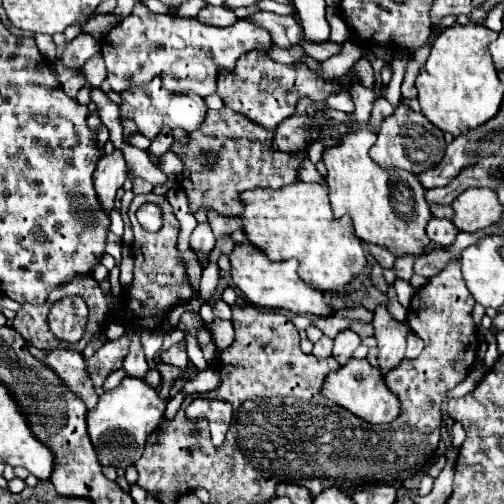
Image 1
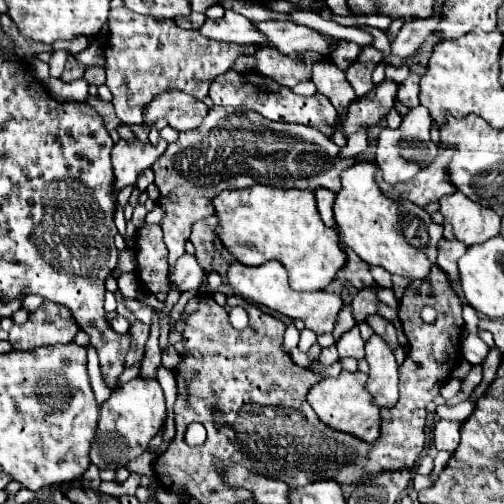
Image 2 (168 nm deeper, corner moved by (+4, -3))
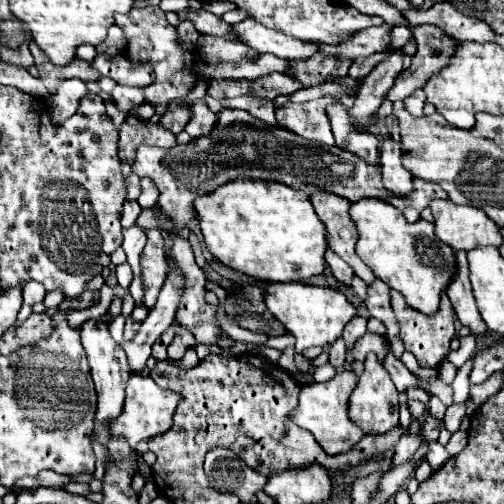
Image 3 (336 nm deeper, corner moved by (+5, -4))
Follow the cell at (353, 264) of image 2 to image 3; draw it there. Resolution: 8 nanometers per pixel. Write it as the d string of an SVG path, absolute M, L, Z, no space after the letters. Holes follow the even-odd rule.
M326 250L326 262L328 262L328 266L330 266L336 280L340 280L340 282L344 282L348 286L352 284L354 270L342 258L338 258L338 254L334 254L332 250Z

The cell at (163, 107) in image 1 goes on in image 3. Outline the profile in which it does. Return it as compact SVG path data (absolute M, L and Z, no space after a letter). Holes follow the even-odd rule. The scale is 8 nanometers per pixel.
M192 104L192 108L190 108L190 120L188 120L188 124L184 126L184 130L192 136L192 138L196 138L196 136L200 136L200 132L204 132L204 130L208 130L208 134L210 134L210 130L212 130L212 126L216 124L216 114L212 114L210 110L208 110L208 106L204 106L204 104Z

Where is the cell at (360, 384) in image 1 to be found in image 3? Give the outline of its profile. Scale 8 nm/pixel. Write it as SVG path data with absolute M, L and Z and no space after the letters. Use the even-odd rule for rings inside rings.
M342 372L342 374L336 374L334 378L330 378L328 382L306 384L300 392L300 404L292 412L292 418L300 428L310 430L314 434L316 442L324 448L326 454L334 456L334 454L348 452L364 436L362 430L358 430L358 426L354 426L354 422L350 422L350 418L348 418L348 400L350 400L350 394L356 384L358 384L358 376L354 372Z

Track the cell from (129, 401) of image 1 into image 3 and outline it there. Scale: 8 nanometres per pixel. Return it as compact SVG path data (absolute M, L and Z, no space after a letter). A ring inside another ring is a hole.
M132 374L126 386L126 402L124 402L124 410L118 418L110 420L110 436L112 438L124 438L128 442L128 446L132 450L136 450L140 440L146 438L154 438L158 434L164 434L166 430L170 430L172 426L172 414L176 410L180 402L180 396L170 392L170 390L162 390L150 376L136 376Z

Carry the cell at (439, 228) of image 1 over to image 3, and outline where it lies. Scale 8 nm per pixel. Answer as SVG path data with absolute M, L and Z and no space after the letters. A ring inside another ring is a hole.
M458 250L454 254L456 258L456 272L454 278L450 280L450 286L446 290L458 320L462 322L462 326L468 326L474 334L484 334L486 332L486 324L482 322L474 296L472 296L472 286L468 280L468 262L466 262L466 252Z

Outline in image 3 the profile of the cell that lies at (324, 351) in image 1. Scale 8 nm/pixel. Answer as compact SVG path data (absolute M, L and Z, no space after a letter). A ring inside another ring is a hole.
M340 336L338 342L334 342L330 346L330 352L328 352L328 362L336 368L336 366L342 366L346 360L346 346L344 346L344 338Z

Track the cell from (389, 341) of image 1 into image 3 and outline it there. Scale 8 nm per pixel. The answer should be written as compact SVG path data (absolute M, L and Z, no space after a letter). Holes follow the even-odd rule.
M368 354L366 362L364 362L364 374L360 376L358 386L354 388L354 392L350 396L348 414L358 426L362 426L362 430L366 434L370 434L370 432L382 434L398 424L398 390L392 382L388 370L384 368L384 364L378 360L376 354Z

